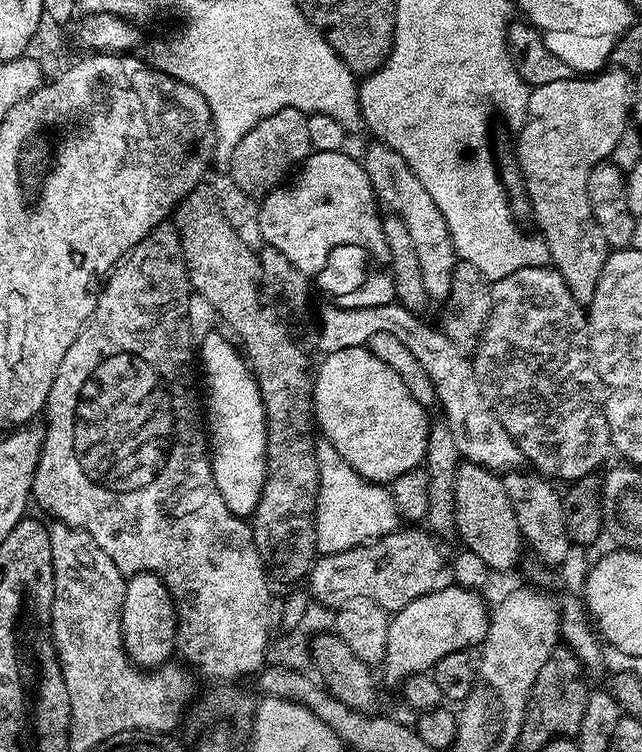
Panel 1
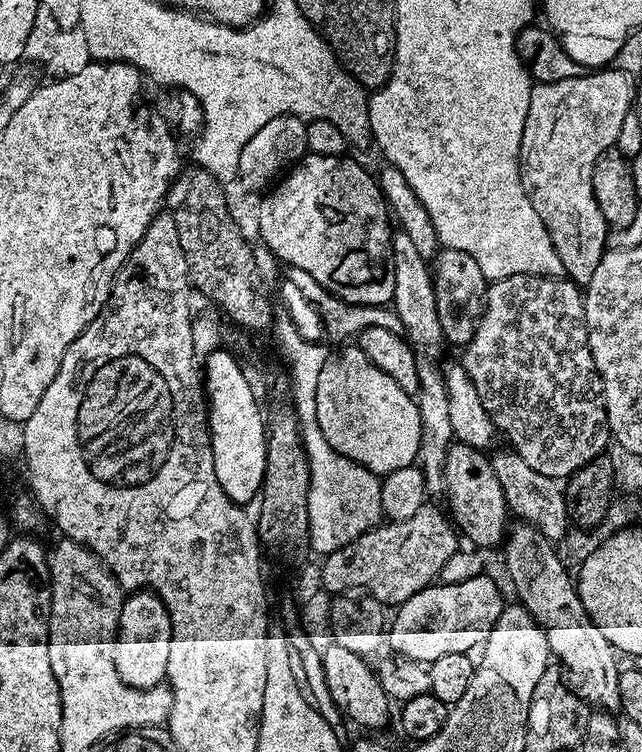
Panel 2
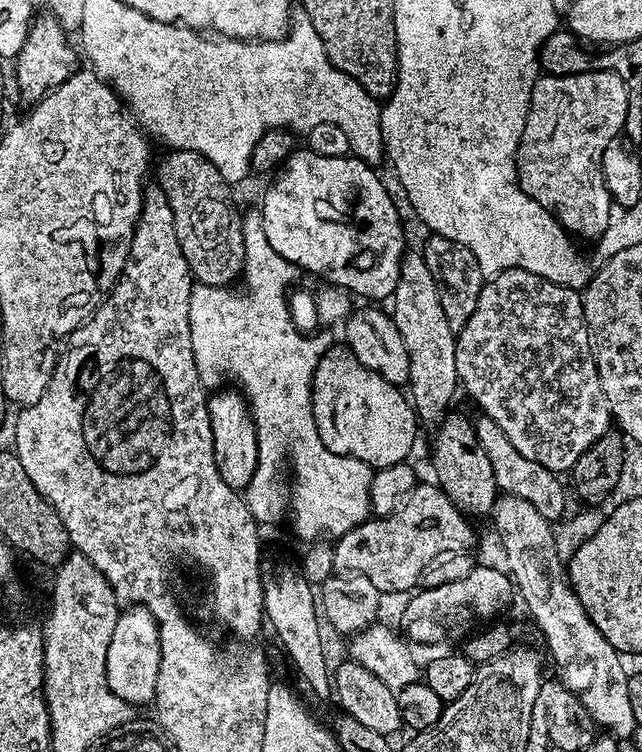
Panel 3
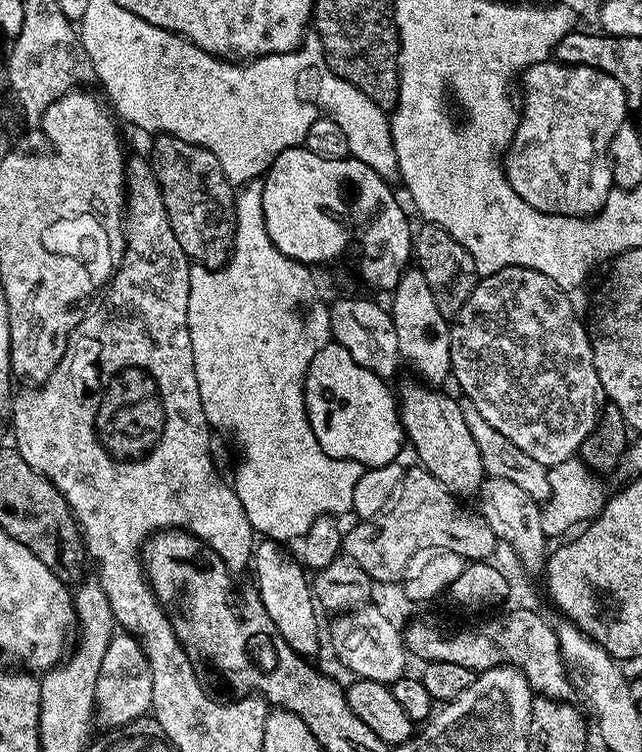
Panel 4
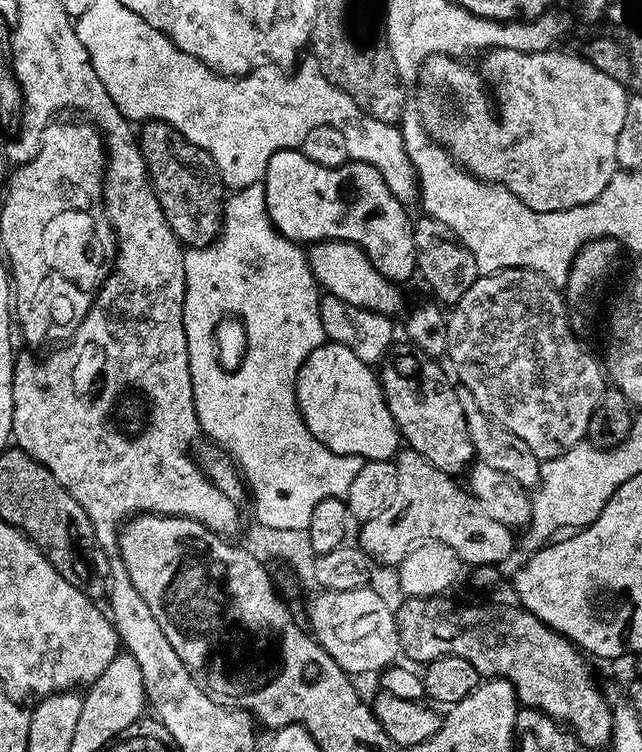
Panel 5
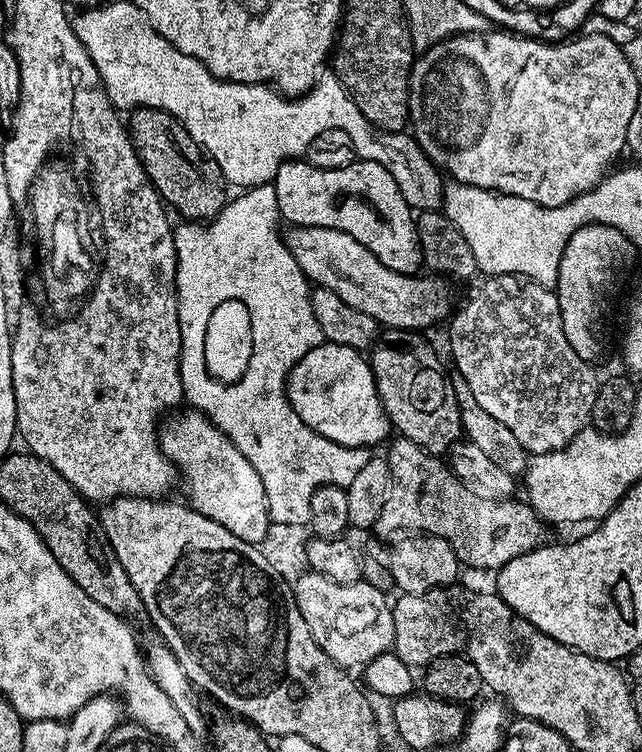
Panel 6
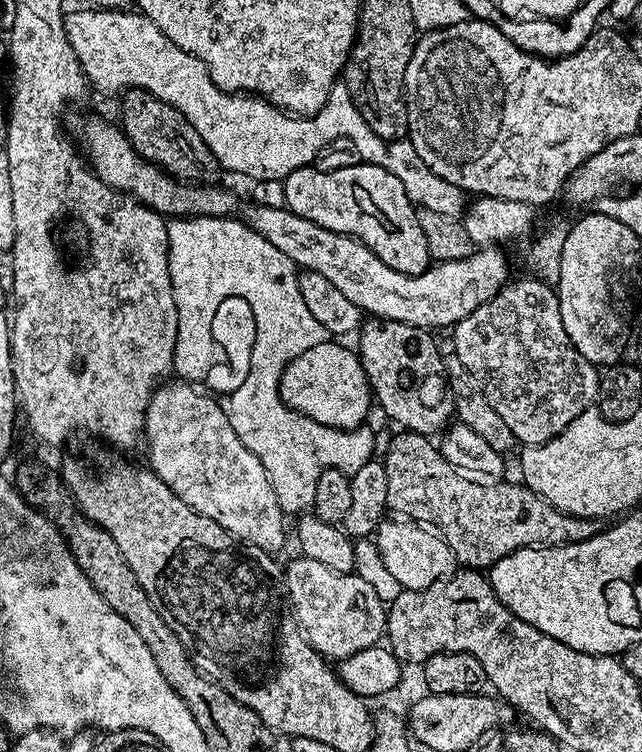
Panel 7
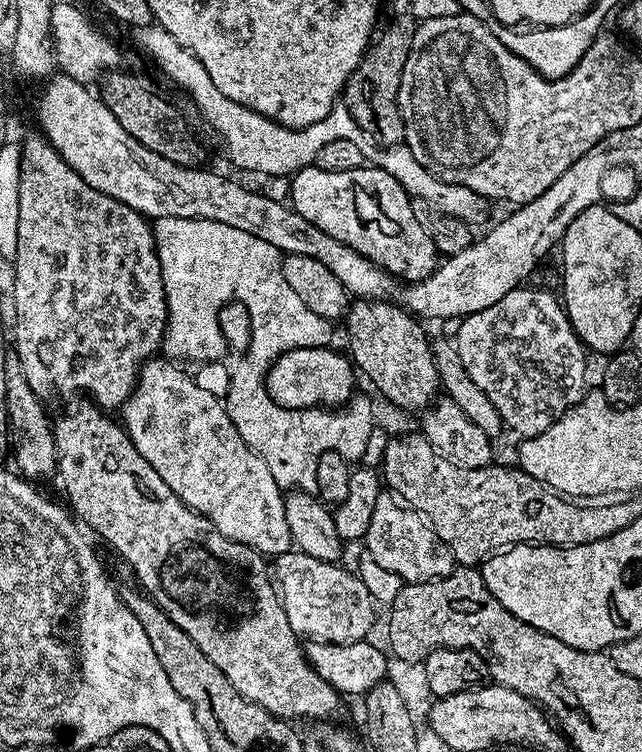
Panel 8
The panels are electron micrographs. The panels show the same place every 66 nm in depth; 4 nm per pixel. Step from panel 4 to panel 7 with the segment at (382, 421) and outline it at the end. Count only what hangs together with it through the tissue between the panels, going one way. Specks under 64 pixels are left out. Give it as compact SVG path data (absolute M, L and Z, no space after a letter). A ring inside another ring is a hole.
M325 342L298 354L282 370L280 397L287 408L301 412L322 426L351 430L367 421L364 419L368 416L368 407L373 407L374 397L359 355L340 344L343 343Z

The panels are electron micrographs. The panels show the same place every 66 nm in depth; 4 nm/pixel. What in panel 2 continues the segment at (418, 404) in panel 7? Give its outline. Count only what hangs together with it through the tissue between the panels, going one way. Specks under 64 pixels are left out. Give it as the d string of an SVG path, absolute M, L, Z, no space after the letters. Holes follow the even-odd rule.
M459 442L450 445L444 463L444 490L450 519L459 535L472 543L469 545L480 550L495 544L496 547L503 545L510 527L508 503L502 494L502 485L494 475L492 461L481 449Z

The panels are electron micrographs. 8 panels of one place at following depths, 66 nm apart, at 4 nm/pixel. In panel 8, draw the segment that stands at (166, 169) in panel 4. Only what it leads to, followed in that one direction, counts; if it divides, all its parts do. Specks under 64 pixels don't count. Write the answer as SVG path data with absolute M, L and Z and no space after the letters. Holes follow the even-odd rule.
M113 70L103 77L104 85L98 88L104 105L122 122L126 134L134 134L146 150L154 150L154 154L162 154L162 158L170 158L178 166L199 168L205 163L204 148L196 141L188 120L167 100L159 96L150 85L144 84L140 76L131 76L125 70Z

